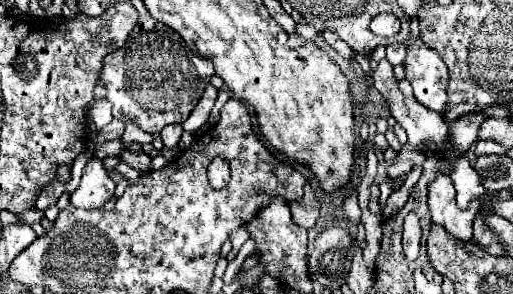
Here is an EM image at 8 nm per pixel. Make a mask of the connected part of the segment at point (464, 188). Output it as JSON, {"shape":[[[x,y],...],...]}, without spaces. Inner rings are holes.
{"shape":[[[457,159],[457,167],[453,167],[451,175],[457,189],[457,205],[463,209],[477,195],[485,195],[485,187],[481,187],[481,177],[473,171],[469,159]]]}

